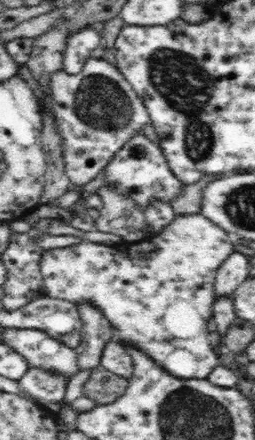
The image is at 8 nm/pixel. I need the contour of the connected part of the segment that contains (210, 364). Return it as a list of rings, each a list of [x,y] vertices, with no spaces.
[[[190,213],[182,216],[176,216],[174,222],[170,222],[168,226],[162,228],[156,233],[156,236],[150,238],[143,238],[138,242],[121,241],[116,245],[94,244],[92,242],[82,242],[75,246],[67,248],[54,248],[46,251],[40,261],[40,271],[42,271],[43,285],[46,289],[46,296],[52,298],[59,298],[60,300],[67,300],[76,304],[91,304],[95,306],[104,317],[108,318],[108,323],[113,329],[113,336],[115,340],[127,344],[136,350],[141,350],[146,356],[149,356],[156,364],[160,365],[166,372],[172,376],[180,379],[207,379],[208,375],[214,370],[217,365],[218,355],[212,349],[213,346],[208,340],[208,321],[213,318],[213,304],[215,300],[215,276],[218,268],[222,266],[222,262],[235,252],[234,245],[230,242],[228,233],[222,228],[218,227],[214,222],[202,216],[202,214]]]

